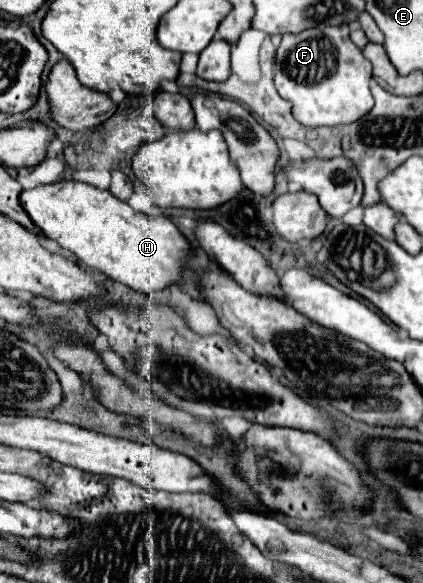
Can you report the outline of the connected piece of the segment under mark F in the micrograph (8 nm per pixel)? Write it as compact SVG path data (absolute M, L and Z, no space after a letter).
M349 26L307 28L299 34L285 34L275 54L275 88L291 102L295 120L303 126L337 126L365 116L373 108L369 90L371 64L349 38Z

